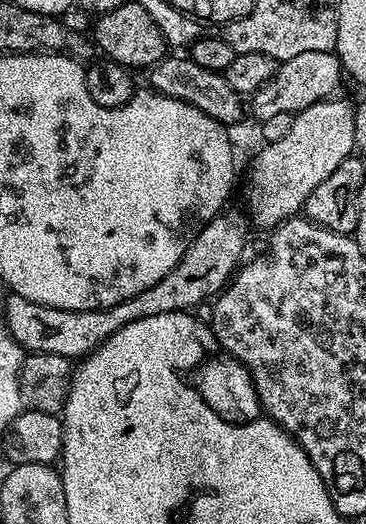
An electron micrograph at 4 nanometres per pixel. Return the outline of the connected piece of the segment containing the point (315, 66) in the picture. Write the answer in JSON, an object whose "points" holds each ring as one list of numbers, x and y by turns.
{"points":[[332,52,301,53,298,57,284,59,278,64,270,81,257,94,250,96,250,114,252,111,256,120,262,121,282,111,301,112,317,101,332,98,338,92,335,90,342,79,345,79,343,65,339,62,338,55]]}

